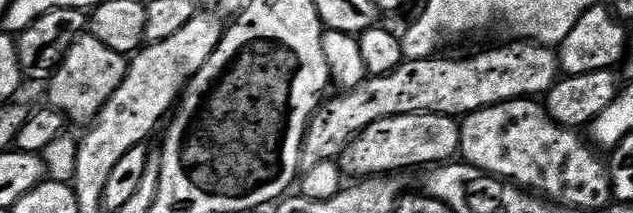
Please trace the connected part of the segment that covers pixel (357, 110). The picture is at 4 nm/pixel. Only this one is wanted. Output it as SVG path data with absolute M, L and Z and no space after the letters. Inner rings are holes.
M511 42L508 48L497 48L493 52L485 52L469 60L409 60L394 71L384 76L371 76L362 86L344 94L339 94L336 100L328 99L315 113L307 137L303 143L303 168L321 166L321 162L338 161L343 151L353 143L360 134L375 122L385 118L393 118L401 114L445 114L462 118L477 110L485 110L510 100L526 100L528 98L543 98L550 92L561 78L559 57L556 49L534 42Z

